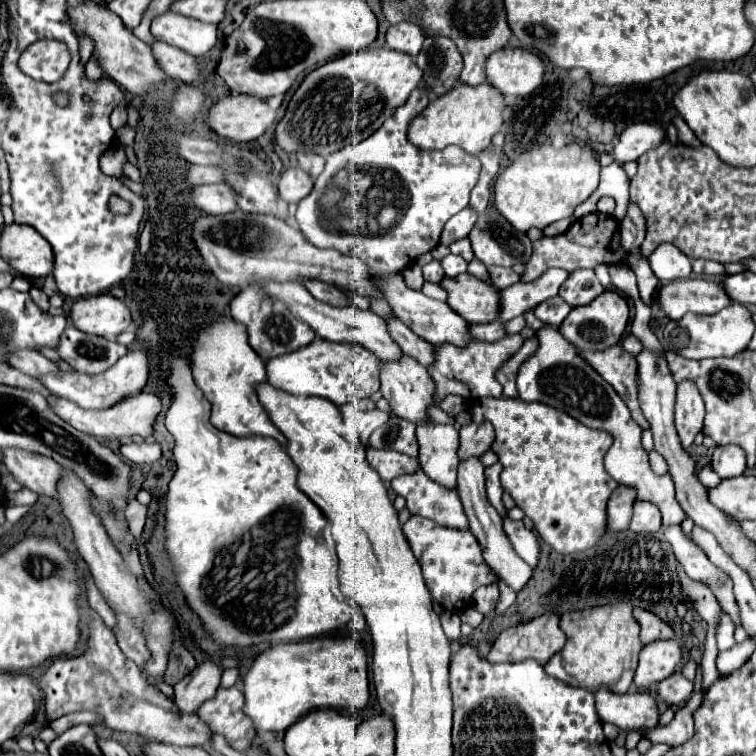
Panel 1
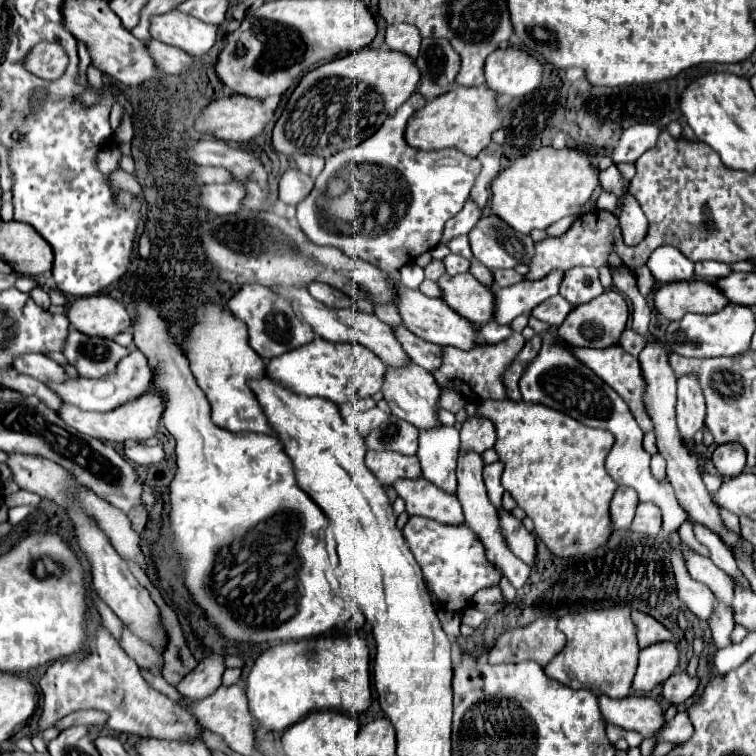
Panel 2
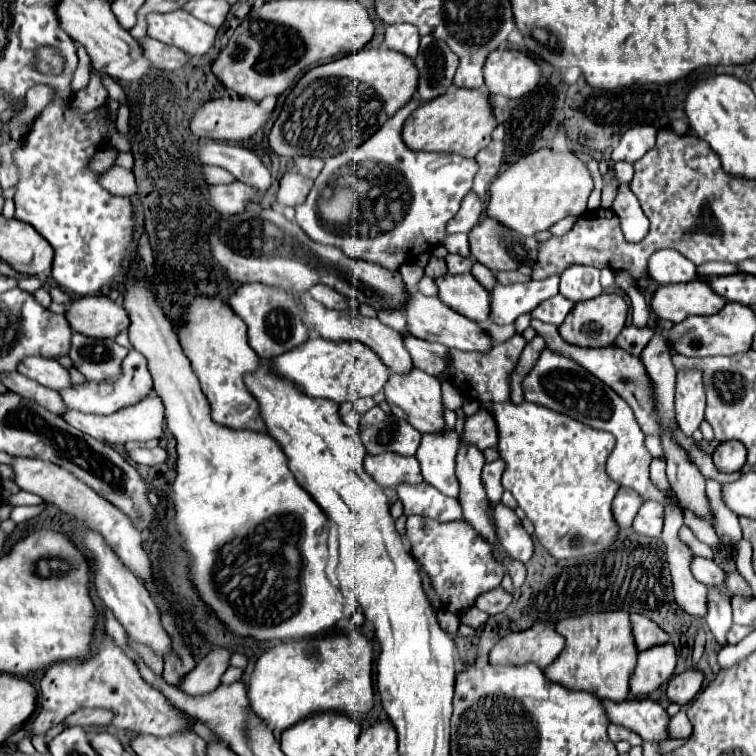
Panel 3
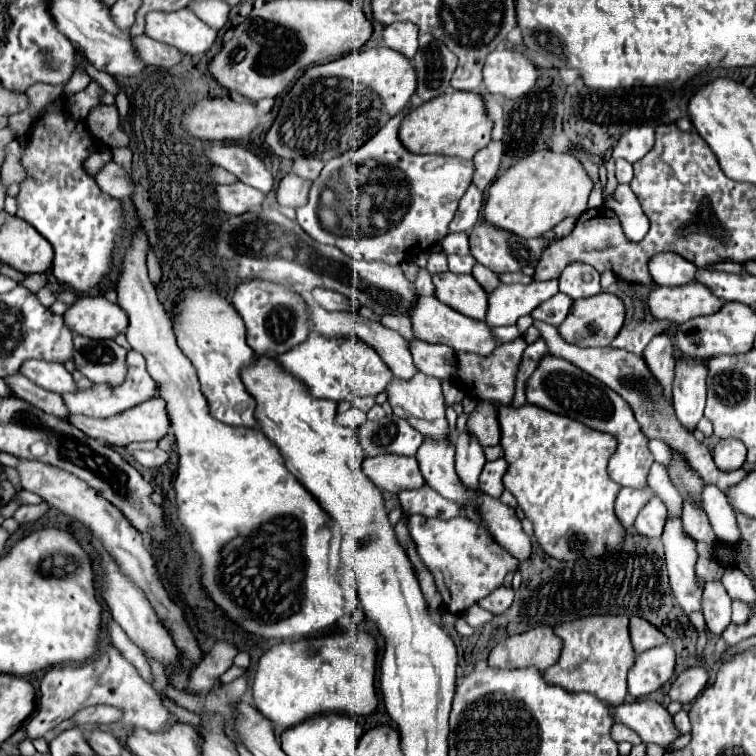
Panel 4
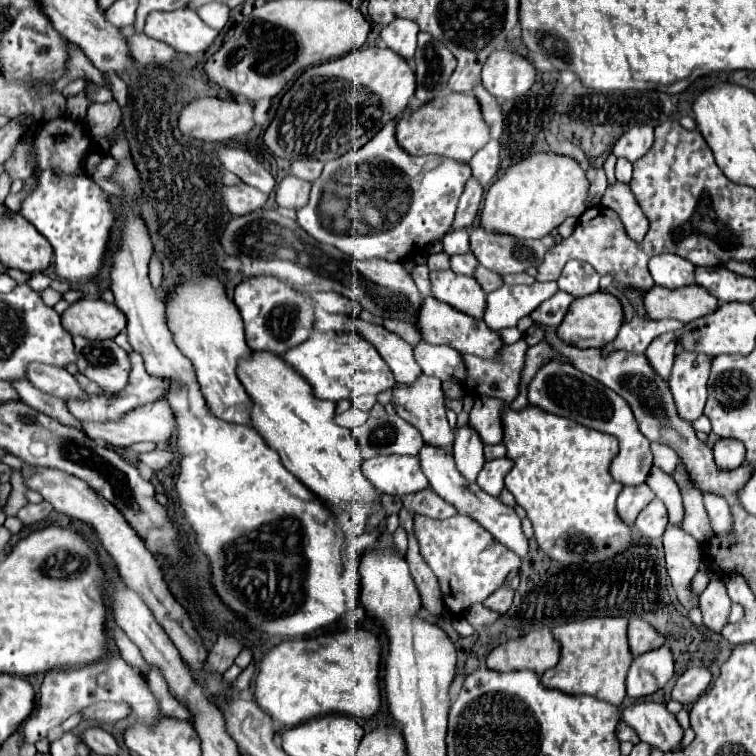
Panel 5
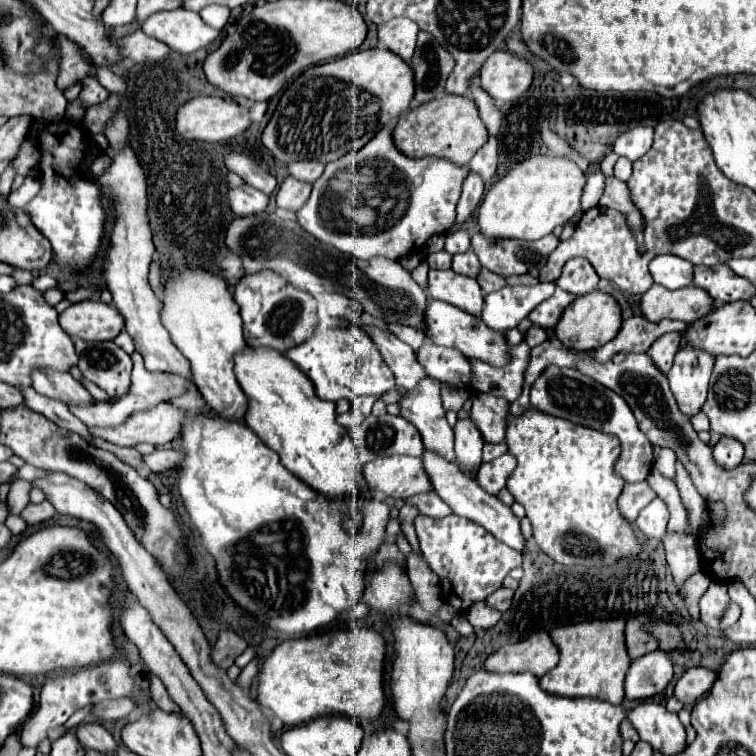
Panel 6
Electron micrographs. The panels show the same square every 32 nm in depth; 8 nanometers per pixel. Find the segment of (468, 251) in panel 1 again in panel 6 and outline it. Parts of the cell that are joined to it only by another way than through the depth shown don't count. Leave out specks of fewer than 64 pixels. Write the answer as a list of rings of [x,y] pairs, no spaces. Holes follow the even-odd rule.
[[[458,228],[458,230],[448,232],[448,234],[446,234],[444,250],[450,252],[450,254],[462,254],[462,252],[468,252],[468,250],[470,250],[470,234],[468,234],[468,230]]]

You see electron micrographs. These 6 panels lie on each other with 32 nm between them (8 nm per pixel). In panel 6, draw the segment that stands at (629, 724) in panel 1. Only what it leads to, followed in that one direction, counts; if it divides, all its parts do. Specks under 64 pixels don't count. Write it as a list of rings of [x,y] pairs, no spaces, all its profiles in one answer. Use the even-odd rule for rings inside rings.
[[[642,702],[632,710],[626,710],[626,720],[638,730],[640,740],[648,742],[662,754],[678,754],[686,746],[686,732],[678,716],[668,712],[662,704]]]

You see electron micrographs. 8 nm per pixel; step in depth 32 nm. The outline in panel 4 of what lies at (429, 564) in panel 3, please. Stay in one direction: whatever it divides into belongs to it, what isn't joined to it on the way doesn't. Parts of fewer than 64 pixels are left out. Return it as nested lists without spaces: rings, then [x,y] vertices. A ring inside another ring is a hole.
[[[410,516],[408,532],[420,560],[434,576],[436,588],[444,600],[444,608],[456,616],[496,590],[502,584],[504,576],[512,570],[512,562],[518,562],[496,542],[492,542],[492,538],[484,534],[484,530],[476,530],[476,526],[472,526],[472,522],[468,522],[468,518],[464,516],[452,520]]]

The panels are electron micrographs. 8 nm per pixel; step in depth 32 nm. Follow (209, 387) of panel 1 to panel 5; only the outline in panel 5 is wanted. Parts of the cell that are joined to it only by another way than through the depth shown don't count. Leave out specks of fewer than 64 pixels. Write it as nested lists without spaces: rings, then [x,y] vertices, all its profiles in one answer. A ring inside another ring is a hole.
[[[204,278],[204,282],[186,282],[178,286],[166,304],[168,326],[172,326],[172,334],[176,338],[176,346],[180,352],[190,358],[200,390],[206,398],[210,412],[230,424],[250,426],[252,398],[244,392],[242,382],[238,380],[236,368],[240,360],[246,360],[252,350],[244,338],[244,322],[232,300],[228,300],[224,286],[216,278]]]

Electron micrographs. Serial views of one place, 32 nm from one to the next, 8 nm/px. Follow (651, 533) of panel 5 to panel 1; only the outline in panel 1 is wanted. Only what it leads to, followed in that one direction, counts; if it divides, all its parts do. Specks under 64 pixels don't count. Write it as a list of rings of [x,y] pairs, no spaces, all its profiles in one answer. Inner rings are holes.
[[[636,500],[632,506],[632,520],[630,530],[632,532],[656,532],[660,528],[660,510],[656,504],[646,500]]]

